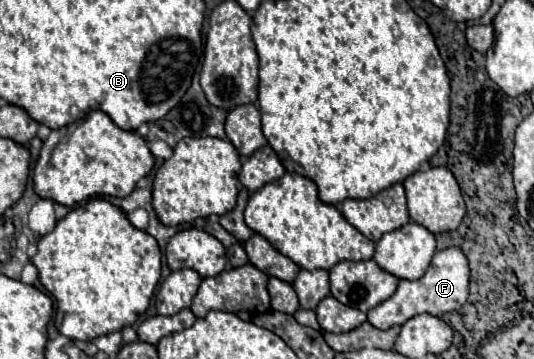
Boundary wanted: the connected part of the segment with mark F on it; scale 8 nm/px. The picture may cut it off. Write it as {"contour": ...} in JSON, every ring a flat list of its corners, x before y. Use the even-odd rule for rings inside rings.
{"contour":[[449,247,443,251,437,251,431,259,431,265,427,269,427,273,417,279,417,281,399,281,399,287,395,291,393,297,389,297,387,301,379,303,377,307,373,307,367,317,369,323,377,329,389,329,393,325,403,325,405,321,409,321,415,315,421,313,429,313,433,317,441,317,443,313,451,313,451,311,459,311,463,307,463,303,467,301,467,291,469,287,469,267,467,267,467,259,463,257,461,249]]}

